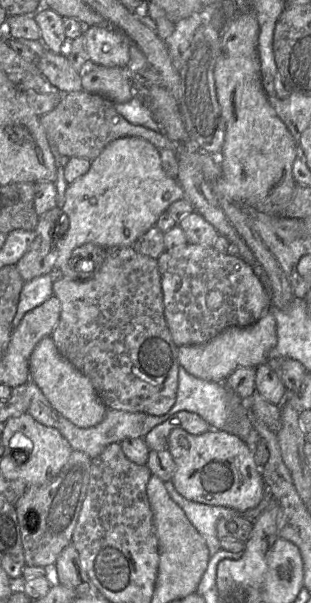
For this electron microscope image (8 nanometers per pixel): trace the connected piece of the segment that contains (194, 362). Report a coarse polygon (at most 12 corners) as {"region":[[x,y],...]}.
{"region":[[270,309],[252,325],[178,347],[180,366],[224,382],[266,362],[276,343]]}

